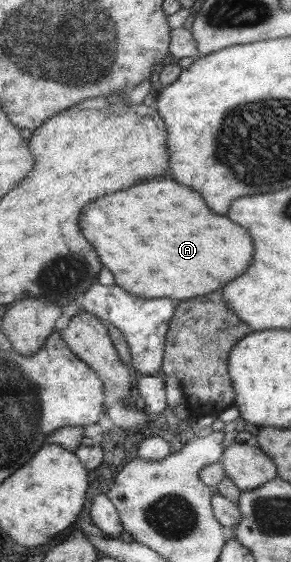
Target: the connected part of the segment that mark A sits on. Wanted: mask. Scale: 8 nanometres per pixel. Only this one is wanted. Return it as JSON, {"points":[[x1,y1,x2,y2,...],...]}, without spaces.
{"points":[[161,177,83,205,83,211,79,213,79,229,97,253,101,265,111,271,115,285,143,299,169,297,175,301,215,291,243,273,253,253,251,239,243,227,221,215,213,215,195,191]]}

